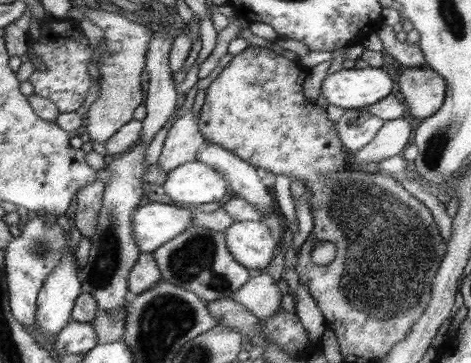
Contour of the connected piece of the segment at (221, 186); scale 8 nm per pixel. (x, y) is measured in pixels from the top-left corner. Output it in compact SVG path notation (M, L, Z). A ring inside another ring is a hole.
M198 160L179 165L167 175L163 183L168 197L193 208L220 201L228 187L221 173Z

